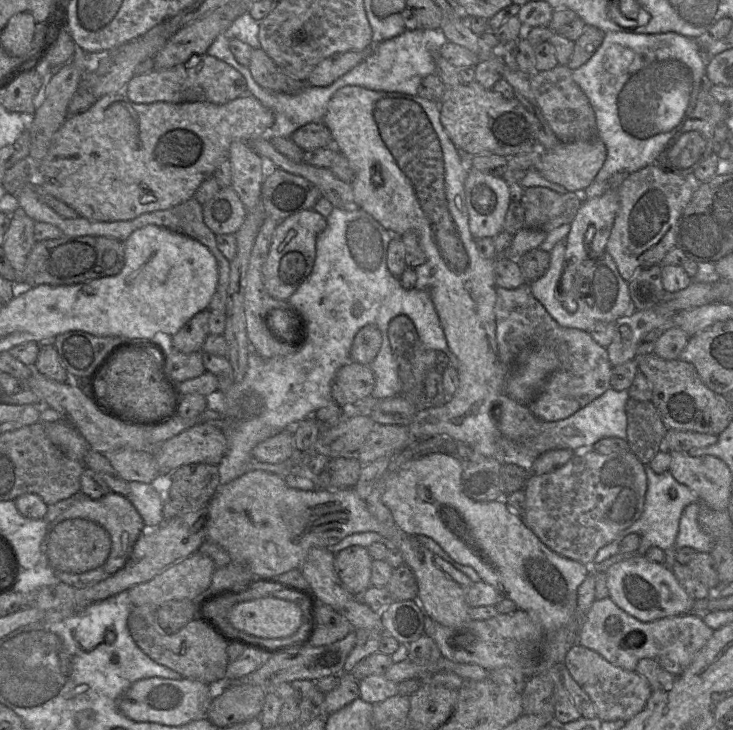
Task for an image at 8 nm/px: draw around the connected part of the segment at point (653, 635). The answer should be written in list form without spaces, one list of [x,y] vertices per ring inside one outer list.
[[[607,597],[595,600],[582,618],[577,643],[625,670],[636,671],[638,662],[648,658],[656,661],[667,672],[679,676],[708,642],[713,632],[714,630],[704,623],[702,616],[695,613],[643,622]]]

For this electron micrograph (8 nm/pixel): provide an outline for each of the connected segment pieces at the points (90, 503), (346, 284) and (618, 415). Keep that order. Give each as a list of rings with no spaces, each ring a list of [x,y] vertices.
[[[80,491],[72,496],[73,502],[69,508],[61,513],[54,521],[49,523],[49,532],[62,521],[82,518],[93,521],[103,527],[111,539],[111,549],[107,560],[102,566],[107,574],[114,574],[124,567],[132,548],[142,532],[144,531],[144,522],[133,504],[127,496],[110,492],[99,499],[92,499]]]
[[[333,208],[330,215],[326,218],[327,219],[327,227],[325,230],[318,236],[316,242],[316,260],[314,263],[314,267],[312,269],[311,274],[307,278],[307,280],[296,290],[296,292],[288,299],[288,302],[295,308],[295,311],[299,314],[300,324],[304,325],[304,338],[303,344],[301,348],[289,355],[285,356],[277,356],[273,358],[264,358],[260,356],[257,352],[251,351],[248,357],[248,368],[244,378],[241,381],[235,382],[227,391],[222,392],[225,398],[225,415],[229,418],[229,426],[228,430],[225,430],[225,435],[228,441],[228,449],[225,456],[222,458],[220,463],[218,464],[219,476],[220,476],[220,484],[225,485],[238,477],[244,475],[249,471],[251,468],[252,463],[252,456],[251,451],[252,449],[261,443],[262,441],[280,433],[283,430],[286,430],[290,427],[297,425],[304,419],[309,417],[313,417],[314,414],[323,407],[328,406],[330,403],[334,402],[332,398],[332,383],[333,380],[339,371],[339,369],[344,366],[347,362],[350,361],[350,351],[352,347],[353,340],[359,330],[366,326],[366,325],[375,325],[382,334],[382,345],[381,348],[376,355],[375,359],[369,364],[370,368],[372,369],[374,376],[375,376],[375,387],[372,392],[371,397],[376,399],[383,399],[393,396],[402,395],[401,394],[401,383],[398,375],[398,364],[395,360],[392,349],[390,346],[389,338],[388,338],[388,326],[390,321],[398,316],[398,315],[406,315],[409,317],[414,326],[417,330],[418,336],[426,349],[435,350],[435,351],[443,351],[447,354],[450,366],[457,368],[458,361],[455,355],[450,351],[448,347],[448,343],[443,331],[443,328],[440,323],[440,319],[434,307],[433,301],[429,295],[429,293],[425,291],[418,290],[416,288],[407,290],[404,289],[401,285],[400,279],[394,277],[387,267],[387,251],[388,245],[392,239],[392,234],[383,228],[380,223],[378,223],[373,217],[369,214],[364,212],[359,208],[353,209],[340,209],[340,208]]]
[[[610,388],[566,419],[554,422],[542,421],[539,433],[528,442],[514,443],[501,435],[498,440],[498,458],[503,463],[513,463],[527,468],[536,458],[548,451],[570,449],[574,452],[581,452],[584,449],[591,449],[595,443],[603,438],[616,437],[626,440],[625,406],[628,400],[627,390],[616,391]]]

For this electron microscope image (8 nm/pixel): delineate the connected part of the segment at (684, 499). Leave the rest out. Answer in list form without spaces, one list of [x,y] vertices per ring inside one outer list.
[[[645,465],[645,472],[647,476],[647,492],[644,503],[644,510],[640,518],[634,523],[632,527],[628,527],[618,534],[615,540],[617,543],[622,540],[623,536],[629,536],[632,533],[637,533],[641,537],[641,544],[635,551],[628,553],[618,553],[598,564],[591,565],[591,572],[605,572],[614,564],[636,557],[644,556],[649,548],[659,547],[664,550],[666,560],[664,565],[672,570],[675,564],[675,541],[679,531],[680,517],[685,509],[691,503],[699,502],[699,497],[687,486],[678,482],[670,471],[662,474],[656,473],[648,465]]]

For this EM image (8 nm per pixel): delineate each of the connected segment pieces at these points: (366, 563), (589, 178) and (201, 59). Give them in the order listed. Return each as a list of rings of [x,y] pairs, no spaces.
[[[351,546],[335,554],[336,572],[352,594],[361,595],[371,586],[372,561],[367,548],[362,546]]]
[[[599,138],[586,142],[560,142],[553,149],[542,152],[534,169],[548,181],[566,188],[568,192],[579,194],[594,181],[606,156],[606,146]]]
[[[193,55],[186,62],[168,69],[152,69],[142,75],[134,75],[123,92],[134,103],[228,103],[246,93],[243,76],[227,63],[207,55]]]

